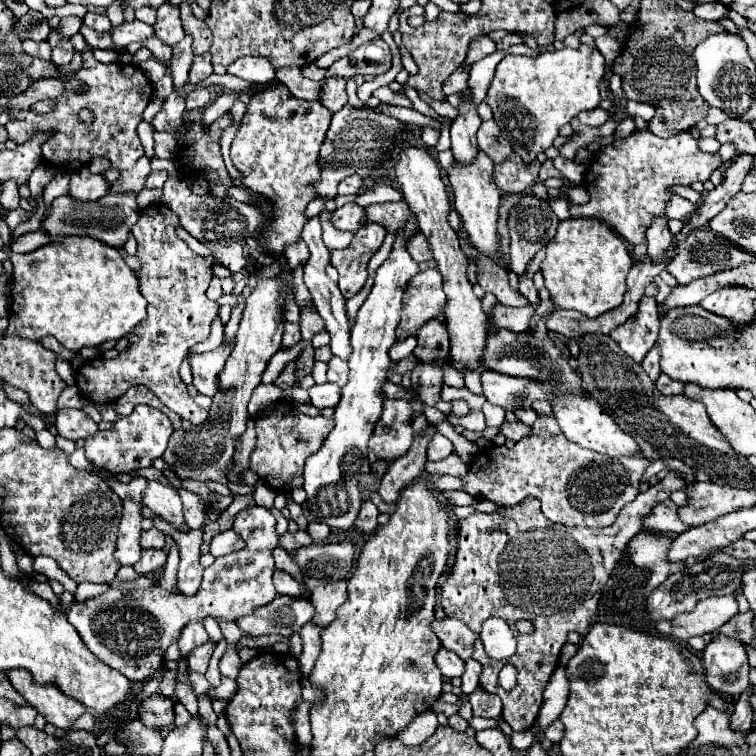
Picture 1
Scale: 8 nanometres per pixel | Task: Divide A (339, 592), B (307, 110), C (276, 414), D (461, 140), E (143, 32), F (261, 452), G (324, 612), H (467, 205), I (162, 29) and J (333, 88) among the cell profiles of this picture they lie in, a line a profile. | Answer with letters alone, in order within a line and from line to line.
A G
B
C F
D
E
H
I
J

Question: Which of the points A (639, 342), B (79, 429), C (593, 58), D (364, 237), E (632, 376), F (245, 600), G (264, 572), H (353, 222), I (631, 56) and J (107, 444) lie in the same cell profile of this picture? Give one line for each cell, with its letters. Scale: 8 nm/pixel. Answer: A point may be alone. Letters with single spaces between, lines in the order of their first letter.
A
B
C
D
E
F G
H
I
J

